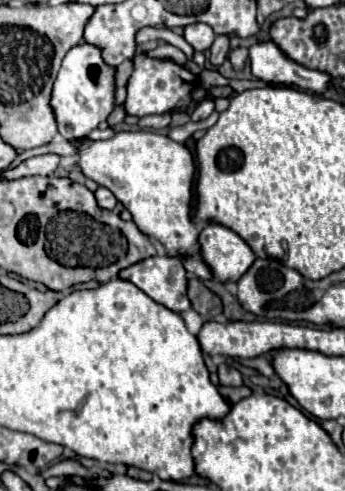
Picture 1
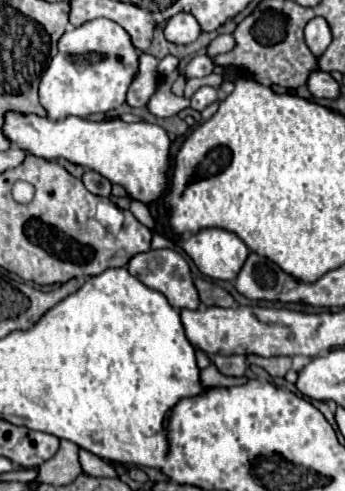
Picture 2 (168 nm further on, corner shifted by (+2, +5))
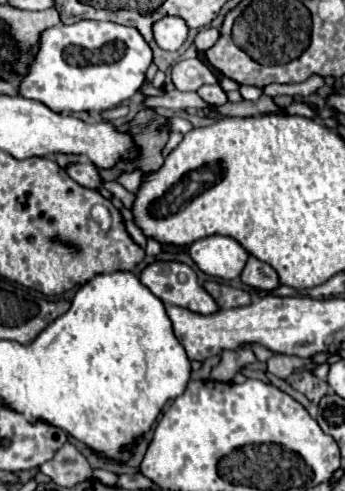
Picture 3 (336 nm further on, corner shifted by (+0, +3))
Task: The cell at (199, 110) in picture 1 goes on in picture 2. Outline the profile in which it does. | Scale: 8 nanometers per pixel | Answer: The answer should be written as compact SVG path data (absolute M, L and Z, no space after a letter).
M200 87L190 99L190 107L196 111L202 111L210 103L214 103L216 99L218 99L218 91L214 87Z

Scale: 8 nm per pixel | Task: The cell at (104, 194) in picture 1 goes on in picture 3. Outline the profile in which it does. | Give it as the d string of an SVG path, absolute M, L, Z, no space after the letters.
M70 163L70 165L66 165L66 173L76 183L80 183L82 187L88 187L88 189L98 189L100 187L98 169L92 163Z

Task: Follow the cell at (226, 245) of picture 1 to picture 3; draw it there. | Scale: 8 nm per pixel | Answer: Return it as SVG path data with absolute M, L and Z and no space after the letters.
M210 235L190 245L190 257L206 275L236 279L246 265L248 251L232 237Z

